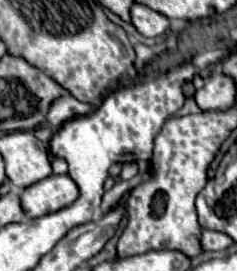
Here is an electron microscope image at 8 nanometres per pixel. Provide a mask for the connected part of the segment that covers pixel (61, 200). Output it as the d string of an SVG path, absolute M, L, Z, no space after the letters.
M49 175L25 187L19 199L27 217L43 217L71 205L77 195L79 189L69 175Z

